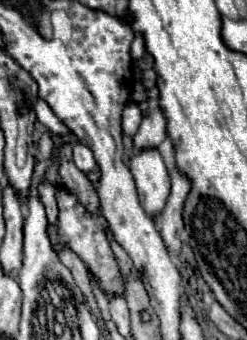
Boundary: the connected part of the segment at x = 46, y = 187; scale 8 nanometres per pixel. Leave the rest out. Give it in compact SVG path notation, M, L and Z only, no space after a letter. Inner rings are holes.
M41 180L41 186L37 186L37 192L39 192L39 198L47 210L47 220L53 224L57 220L57 200L55 200L55 186L49 182L49 180Z

